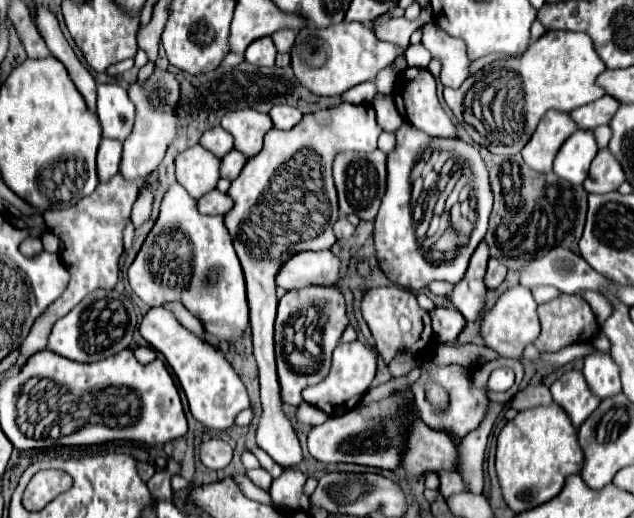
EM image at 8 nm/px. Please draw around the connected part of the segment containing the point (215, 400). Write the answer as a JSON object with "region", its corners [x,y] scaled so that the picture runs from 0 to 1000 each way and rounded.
{"region":[[[254,591],[235,595],[219,625],[219,645],[263,691],[295,764],[304,807],[314,811],[328,830],[352,832],[364,824],[371,803],[394,786],[390,753],[355,683],[342,668],[320,660],[314,649],[289,633],[267,598]]]}

